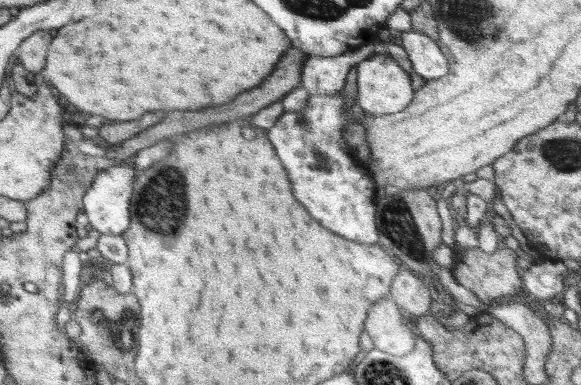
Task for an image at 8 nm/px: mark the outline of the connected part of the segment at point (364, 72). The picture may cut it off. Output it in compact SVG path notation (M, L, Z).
M387 54L375 55L362 61L357 69L357 102L368 117L386 115L403 110L414 96L410 73L404 71Z

